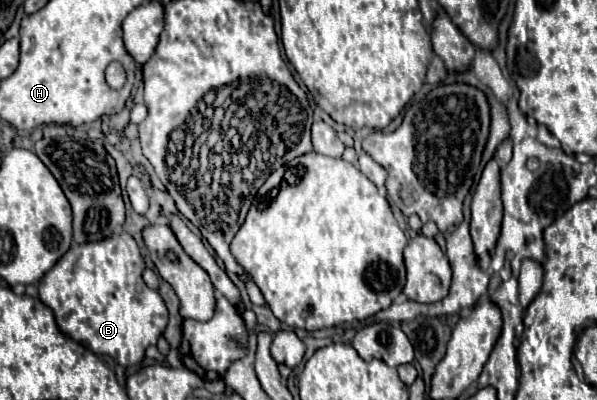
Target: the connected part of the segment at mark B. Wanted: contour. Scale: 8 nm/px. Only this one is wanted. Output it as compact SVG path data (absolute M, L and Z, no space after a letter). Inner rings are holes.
M120 233L118 237L110 237L106 241L74 245L38 281L40 301L54 311L56 323L62 329L62 333L66 333L78 343L84 343L98 355L112 357L122 367L132 367L132 365L138 365L146 357L146 349L150 345L156 345L158 337L164 333L166 323L168 323L168 309L162 297L158 295L158 291L150 289L142 281L144 267L146 265L142 261L138 245L128 233Z

